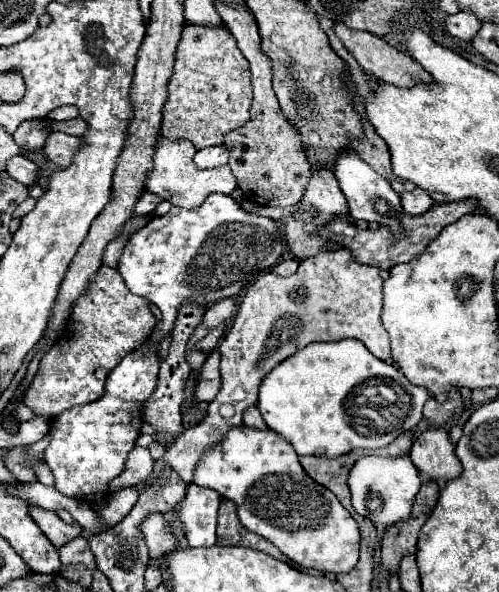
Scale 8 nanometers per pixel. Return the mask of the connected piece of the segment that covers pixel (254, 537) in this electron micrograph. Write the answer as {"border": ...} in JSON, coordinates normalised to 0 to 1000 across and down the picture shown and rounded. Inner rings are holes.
{"border":[[[445,845],[441,861],[437,861],[433,919],[437,922],[497,922],[497,926],[517,926],[517,929],[545,926],[545,919],[533,909],[481,889],[473,855],[461,845]]]}

